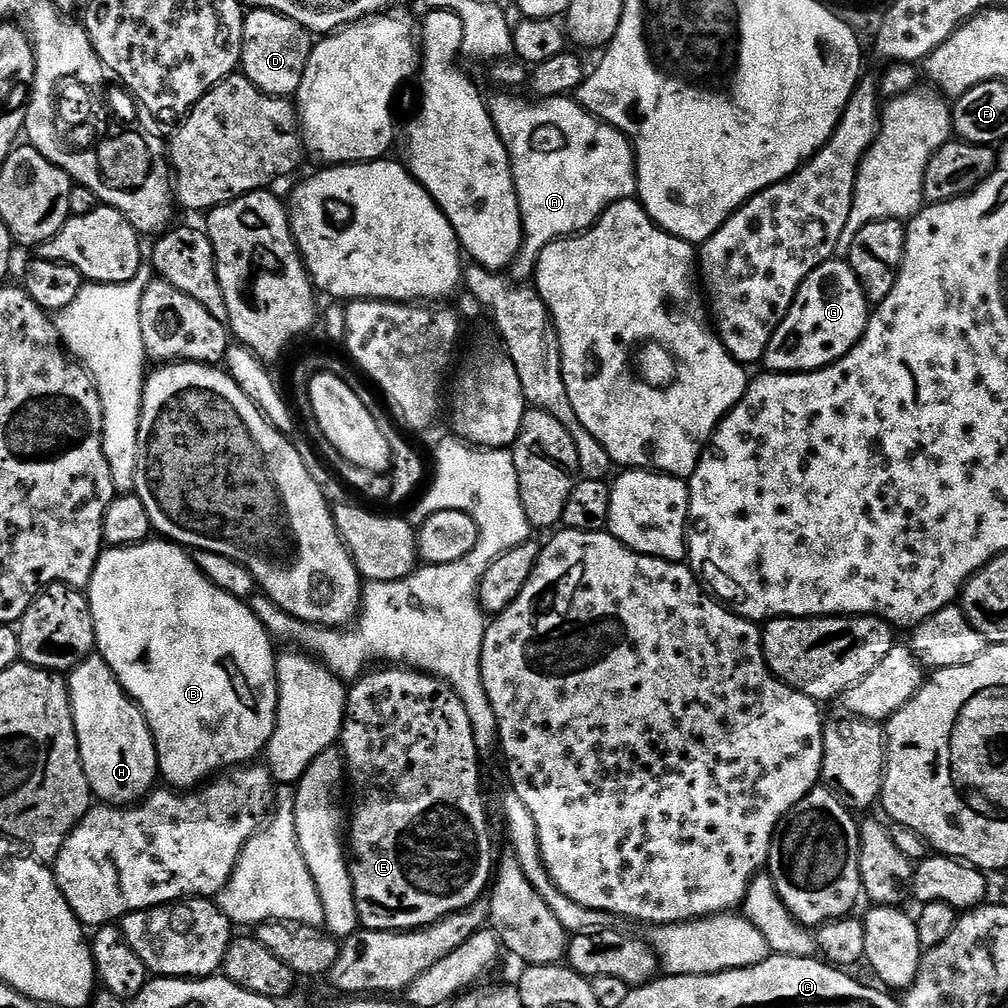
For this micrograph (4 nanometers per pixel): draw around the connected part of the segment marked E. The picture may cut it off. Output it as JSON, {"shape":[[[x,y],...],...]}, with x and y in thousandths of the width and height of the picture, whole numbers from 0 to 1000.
{"shape":[[[373,661],[362,666],[356,675],[345,683],[345,699],[341,709],[341,723],[337,726],[336,745],[341,752],[344,785],[349,785],[347,802],[347,824],[343,829],[345,862],[351,879],[351,895],[355,899],[355,911],[361,921],[380,925],[407,925],[433,917],[446,907],[456,905],[473,896],[485,884],[490,868],[490,845],[488,829],[484,826],[484,808],[480,804],[480,790],[476,787],[477,747],[470,736],[470,724],[458,692],[441,675],[416,667],[404,661]]]}

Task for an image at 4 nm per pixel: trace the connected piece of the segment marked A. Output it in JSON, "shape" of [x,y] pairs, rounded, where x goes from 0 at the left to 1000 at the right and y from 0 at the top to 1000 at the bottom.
{"shape":[[[492,95],[489,99],[483,100],[484,109],[488,112],[488,120],[492,126],[492,132],[498,137],[498,141],[504,150],[504,156],[508,162],[508,172],[512,182],[512,191],[516,201],[516,215],[520,225],[520,243],[516,245],[514,262],[524,268],[531,267],[532,257],[536,254],[536,249],[543,242],[548,242],[551,238],[559,238],[562,234],[569,234],[579,230],[590,222],[591,217],[598,212],[603,205],[614,198],[625,198],[632,193],[633,184],[631,181],[631,153],[627,150],[627,140],[618,131],[611,130],[605,123],[600,123],[598,119],[591,118],[586,111],[563,95],[549,95],[547,97],[532,97],[523,103],[520,99],[515,99],[512,95]]]}

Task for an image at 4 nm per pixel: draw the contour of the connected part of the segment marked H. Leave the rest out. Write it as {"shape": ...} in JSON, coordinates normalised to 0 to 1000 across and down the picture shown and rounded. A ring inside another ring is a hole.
{"shape":[[[98,649],[86,651],[66,668],[65,678],[81,760],[85,764],[92,791],[112,800],[130,800],[142,794],[156,777],[154,774],[157,774],[159,757],[155,751],[151,725],[147,723],[139,701],[131,696]]]}

